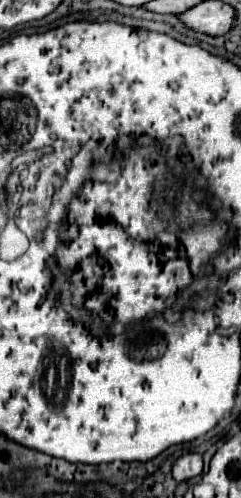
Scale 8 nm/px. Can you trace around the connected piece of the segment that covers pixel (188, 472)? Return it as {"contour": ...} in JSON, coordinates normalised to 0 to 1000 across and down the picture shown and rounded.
{"contour":[[[763,912],[755,920],[739,920],[714,936],[714,956],[730,968],[763,968],[788,960],[813,960],[838,952],[846,928],[830,912]]]}

